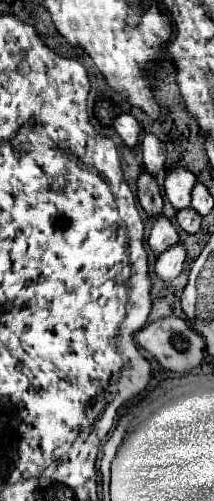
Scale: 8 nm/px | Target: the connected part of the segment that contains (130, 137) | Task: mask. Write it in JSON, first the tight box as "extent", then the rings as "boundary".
{"extent":[113,113,139,149],"boundary":[[[129,113],[119,115],[119,117],[115,119],[113,127],[115,127],[115,131],[119,133],[119,137],[123,139],[123,143],[125,143],[127,147],[133,149],[133,147],[139,143],[139,123],[137,123],[135,117],[131,117]]]}

